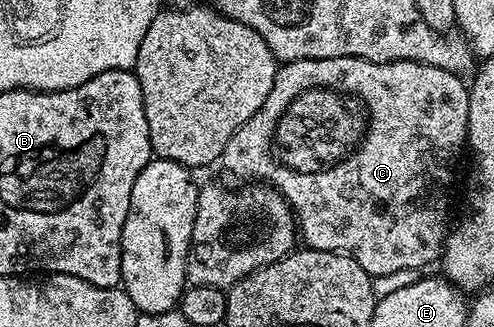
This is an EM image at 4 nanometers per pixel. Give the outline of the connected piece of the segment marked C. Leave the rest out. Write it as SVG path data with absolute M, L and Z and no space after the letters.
M334 57L333 59L299 59L293 63L284 63L276 72L276 80L270 89L270 97L266 97L266 101L262 105L262 109L258 109L258 113L254 113L254 117L250 117L250 121L243 123L236 130L234 137L230 137L230 141L226 145L222 156L222 163L225 163L234 174L240 179L265 179L269 183L269 188L275 189L279 194L283 195L285 202L292 210L292 214L298 224L298 235L302 240L305 248L314 251L338 251L358 261L358 265L362 265L362 269L366 269L368 275L381 275L382 273L394 273L397 269L424 269L427 263L435 264L442 254L444 240L450 230L450 223L444 218L448 215L448 191L444 188L444 182L452 175L452 166L456 163L456 158L460 155L459 143L462 143L462 128L466 123L466 112L468 110L468 93L469 88L465 80L461 76L456 75L453 71L446 69L438 69L434 65L426 65L418 61L394 61L393 63L371 63L369 59L355 59L354 57Z

